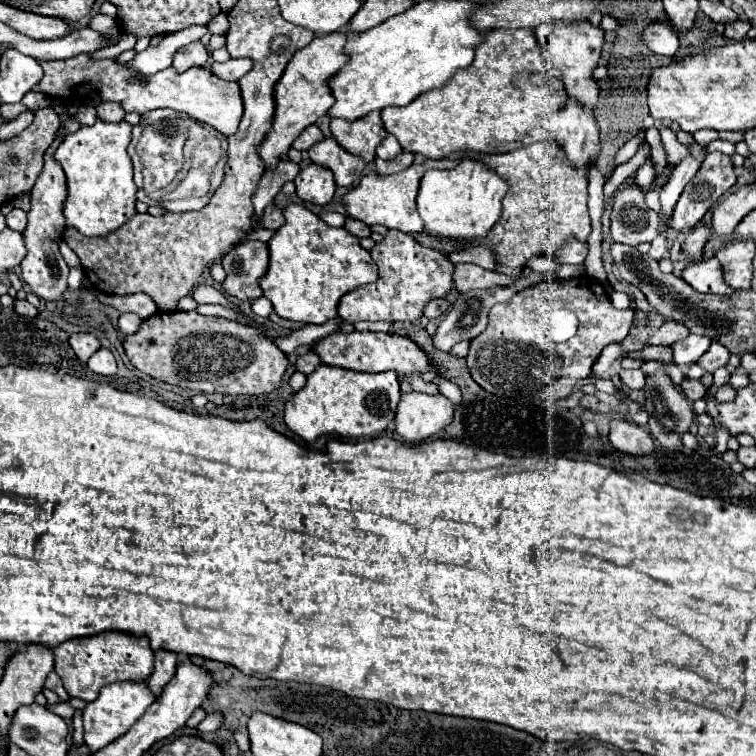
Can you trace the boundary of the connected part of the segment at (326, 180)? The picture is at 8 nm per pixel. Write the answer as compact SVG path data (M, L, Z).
M308 164L306 168L302 168L300 174L294 178L294 184L296 184L296 194L302 200L308 200L314 204L328 204L336 190L332 172L316 164Z

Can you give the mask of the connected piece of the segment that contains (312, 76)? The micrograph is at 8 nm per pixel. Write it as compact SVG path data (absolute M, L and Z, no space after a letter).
M334 32L326 36L316 36L312 44L300 48L300 52L296 52L296 56L292 56L292 60L288 62L284 76L276 82L276 90L274 90L276 92L276 114L274 114L272 130L268 132L268 136L264 138L258 150L266 166L278 164L280 156L288 152L288 148L300 136L300 132L308 128L310 124L314 124L322 114L326 114L328 108L332 108L334 96L332 96L330 80L348 62L344 44L350 34L354 32Z

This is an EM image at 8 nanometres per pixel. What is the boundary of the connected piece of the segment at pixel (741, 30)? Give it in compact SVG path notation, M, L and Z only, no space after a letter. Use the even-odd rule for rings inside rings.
M732 22L732 24L726 24L726 38L730 40L742 40L746 38L746 32L750 30L750 24L748 22Z

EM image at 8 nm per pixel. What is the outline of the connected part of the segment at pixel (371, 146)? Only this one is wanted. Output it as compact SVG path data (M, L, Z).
M370 112L368 116L354 122L332 118L330 130L342 148L352 154L360 154L366 162L374 160L376 146L388 136L380 112Z

